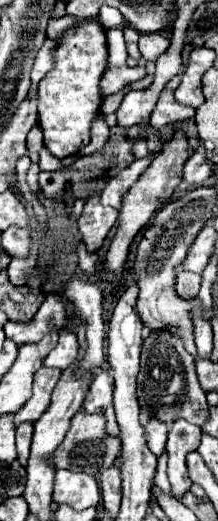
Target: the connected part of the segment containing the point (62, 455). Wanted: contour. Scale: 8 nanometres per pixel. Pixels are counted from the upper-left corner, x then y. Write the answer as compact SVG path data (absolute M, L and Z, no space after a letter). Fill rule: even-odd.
M77 412L71 418L71 426L67 430L67 436L63 444L55 450L55 470L67 468L71 472L87 472L87 474L97 474L113 466L117 454L121 448L121 440L107 436L105 434L105 418L97 414L87 414L87 412ZM103 452L103 456L101 456Z

